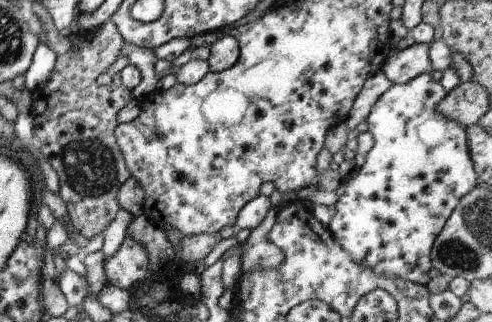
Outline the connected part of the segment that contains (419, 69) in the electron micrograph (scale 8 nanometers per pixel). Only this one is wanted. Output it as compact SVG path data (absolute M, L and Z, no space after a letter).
M411 42L398 51L393 51L384 62L381 70L393 85L402 85L416 76L432 71L427 43Z

